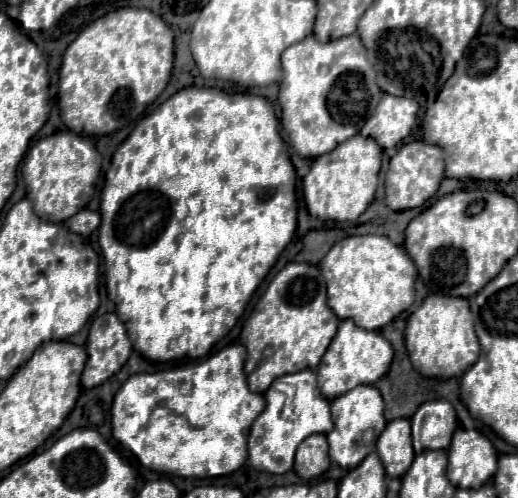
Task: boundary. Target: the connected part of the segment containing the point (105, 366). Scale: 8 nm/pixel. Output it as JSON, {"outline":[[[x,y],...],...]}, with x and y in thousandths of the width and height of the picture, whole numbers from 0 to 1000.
{"outline":[[[201,631],[185,639],[170,671],[170,727],[158,747],[158,775],[181,779],[205,767],[232,735],[243,731],[255,691],[247,683],[239,651],[224,631]]]}

